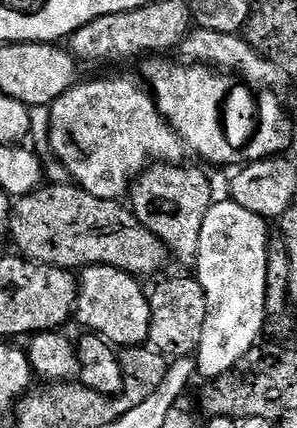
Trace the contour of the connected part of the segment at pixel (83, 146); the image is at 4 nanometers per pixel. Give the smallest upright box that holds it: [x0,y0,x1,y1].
[51,76,186,200]

